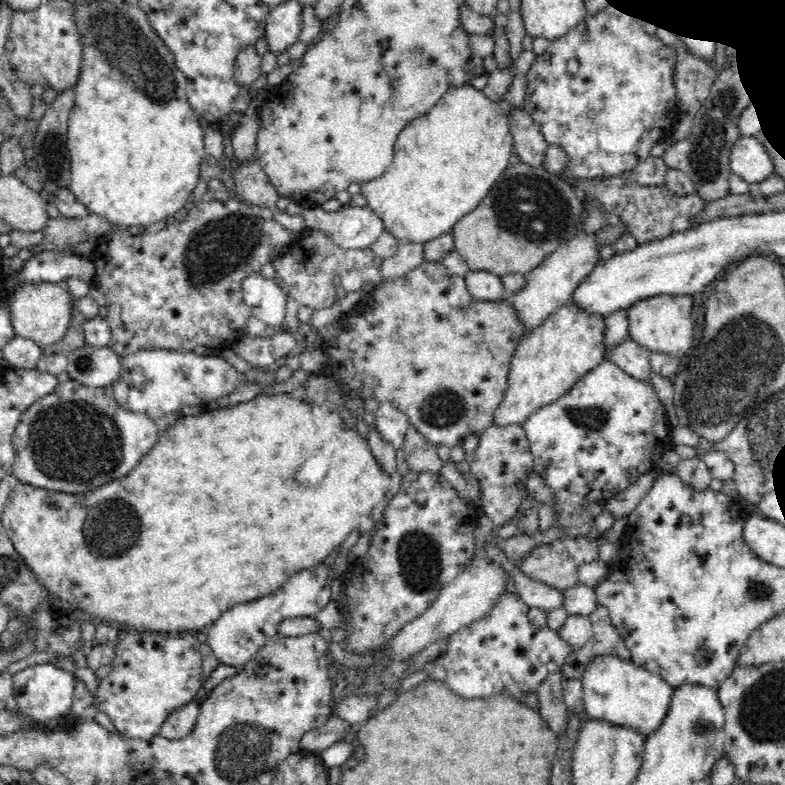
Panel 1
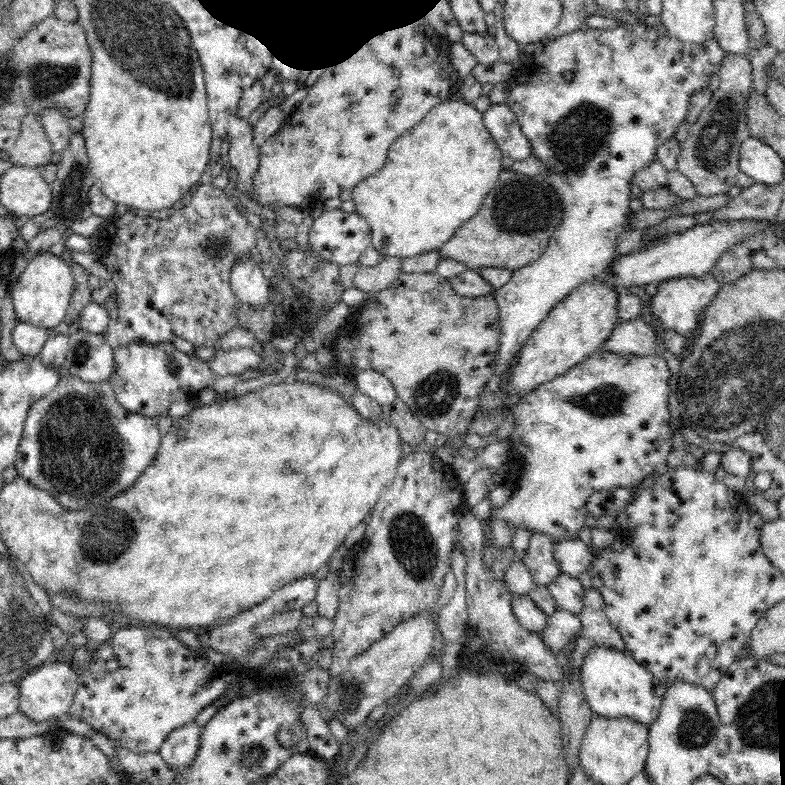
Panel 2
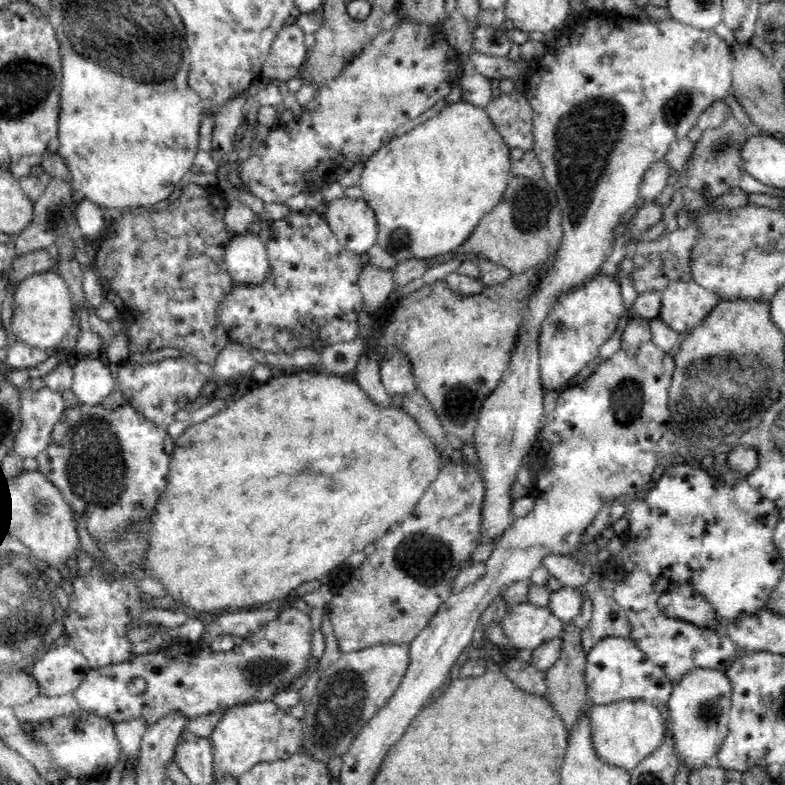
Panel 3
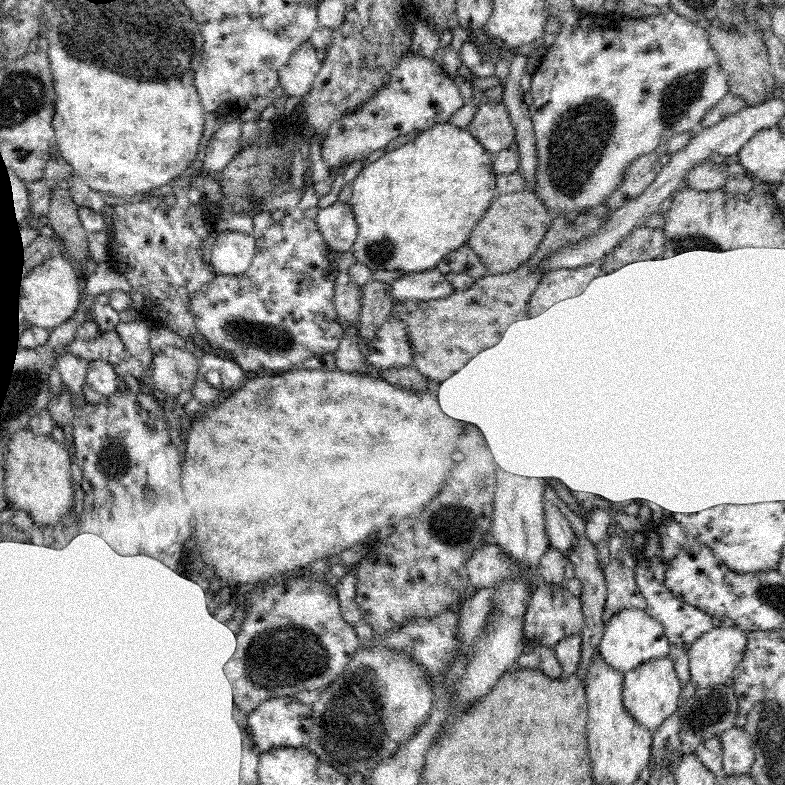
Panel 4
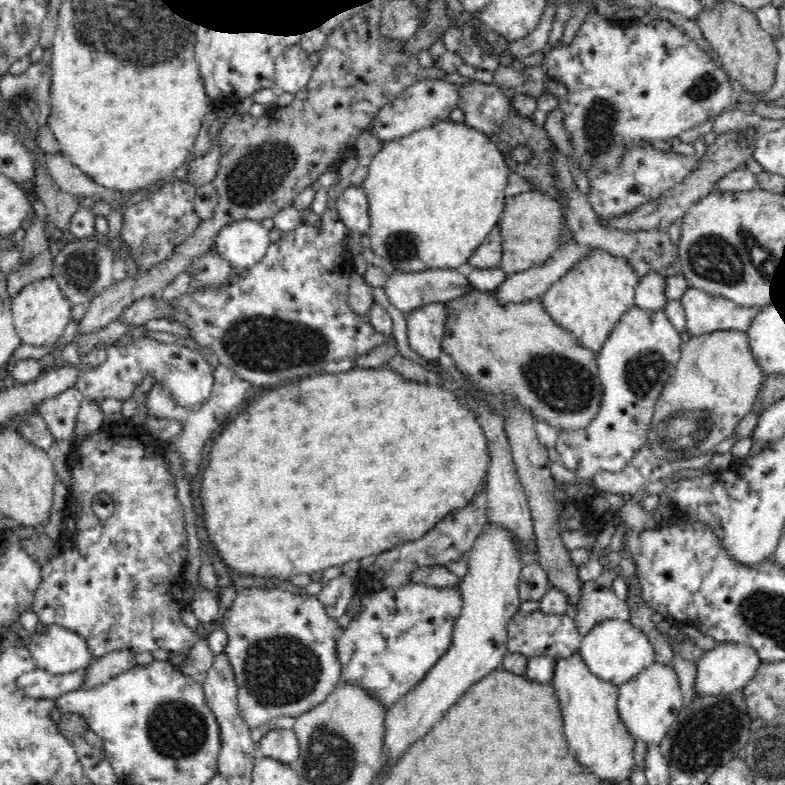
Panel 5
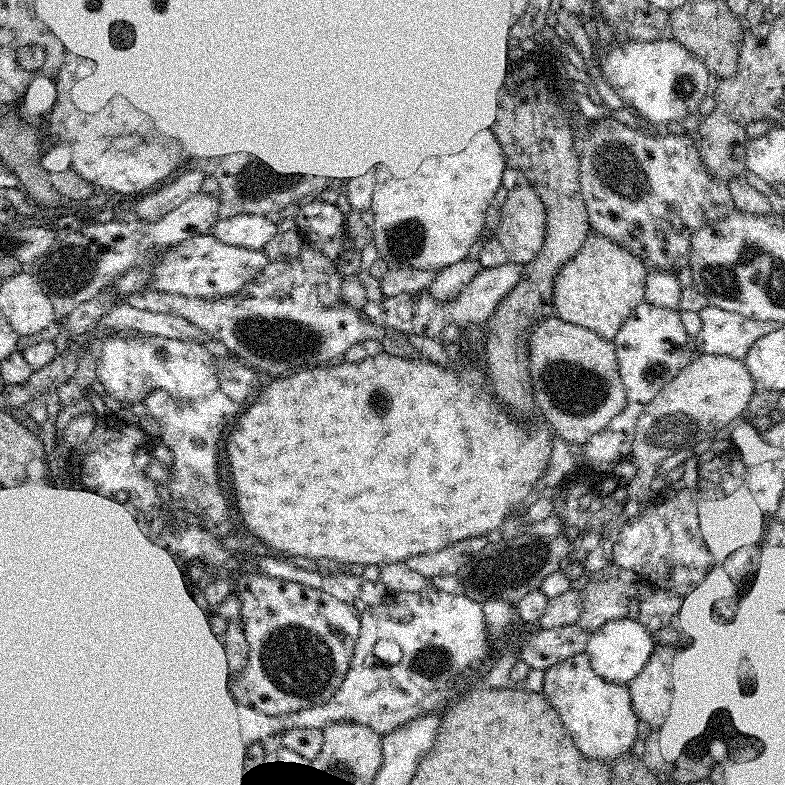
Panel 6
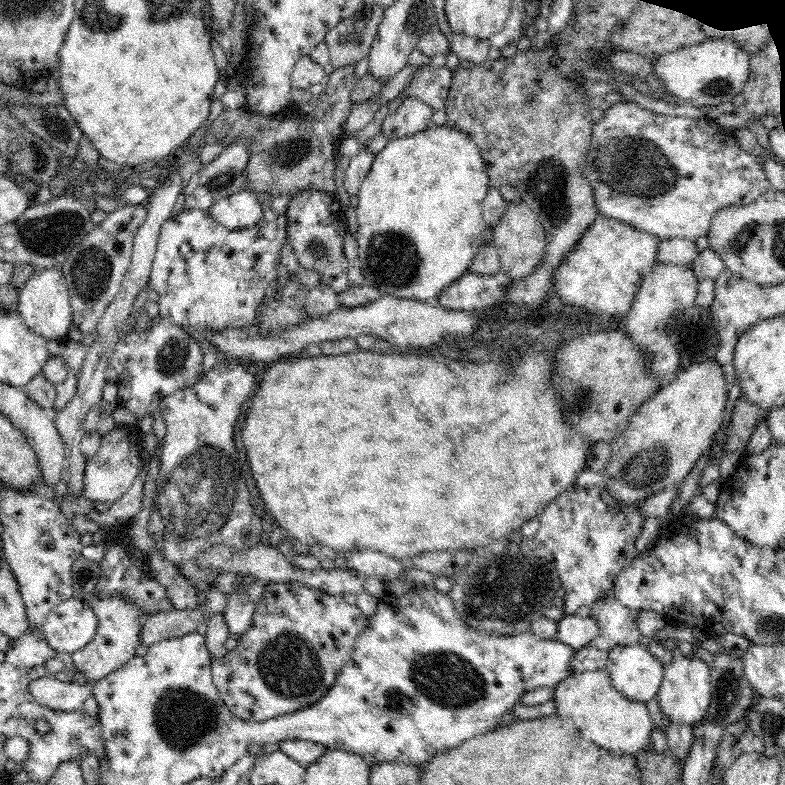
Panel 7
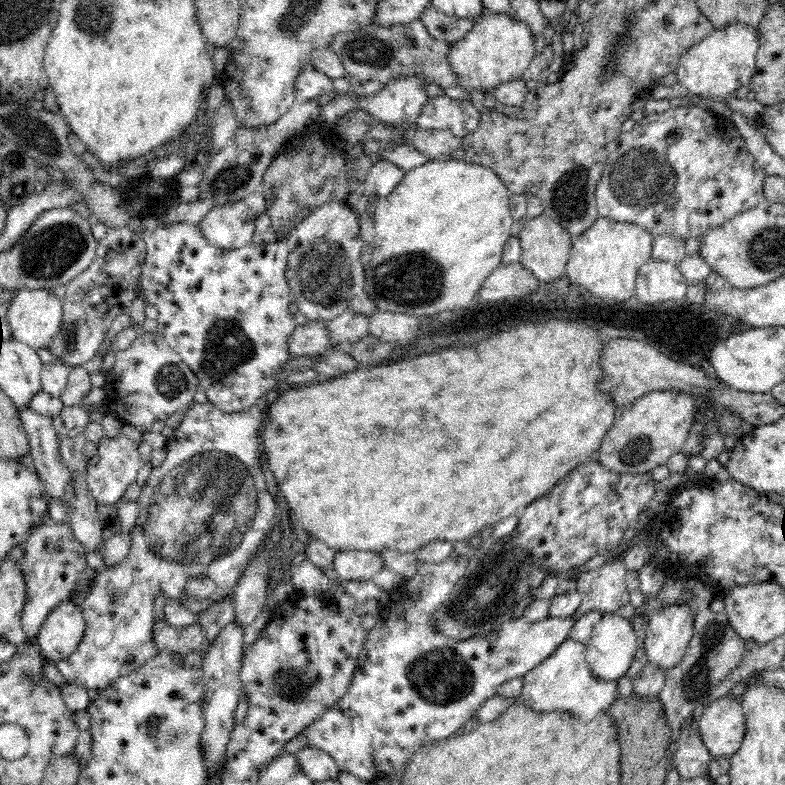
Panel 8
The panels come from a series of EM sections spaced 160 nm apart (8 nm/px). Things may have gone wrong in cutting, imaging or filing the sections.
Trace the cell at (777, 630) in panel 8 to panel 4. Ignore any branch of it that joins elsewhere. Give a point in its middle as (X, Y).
(714, 656)

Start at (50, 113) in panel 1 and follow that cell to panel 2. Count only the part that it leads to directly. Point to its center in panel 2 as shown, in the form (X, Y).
(71, 191)

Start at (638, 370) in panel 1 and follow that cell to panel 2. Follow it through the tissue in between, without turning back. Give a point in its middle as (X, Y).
(635, 337)

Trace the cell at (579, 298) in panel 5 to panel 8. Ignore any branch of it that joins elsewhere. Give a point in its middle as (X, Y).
(607, 257)

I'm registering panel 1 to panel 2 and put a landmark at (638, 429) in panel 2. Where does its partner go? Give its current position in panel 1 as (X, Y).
(638, 438)

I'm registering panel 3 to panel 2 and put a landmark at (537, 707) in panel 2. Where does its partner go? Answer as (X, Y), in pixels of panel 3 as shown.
(531, 708)

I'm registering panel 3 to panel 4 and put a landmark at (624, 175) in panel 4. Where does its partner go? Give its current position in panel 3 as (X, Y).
(638, 175)

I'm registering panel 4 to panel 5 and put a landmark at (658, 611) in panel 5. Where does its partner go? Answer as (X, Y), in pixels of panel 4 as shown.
(668, 592)

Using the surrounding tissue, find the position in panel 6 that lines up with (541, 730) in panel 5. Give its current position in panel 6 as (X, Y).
(540, 743)

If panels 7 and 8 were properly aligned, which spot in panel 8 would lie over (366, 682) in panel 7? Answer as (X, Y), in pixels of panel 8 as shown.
(359, 689)

